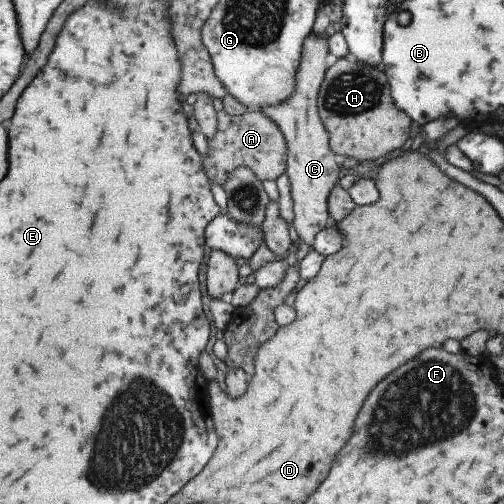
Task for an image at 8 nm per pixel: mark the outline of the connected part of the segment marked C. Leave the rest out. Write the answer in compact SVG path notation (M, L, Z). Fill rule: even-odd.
M323 34L306 36L303 42L300 64L295 76L293 93L284 101L275 105L268 105L259 110L272 122L278 125L287 144L287 167L291 182L291 197L293 202L294 220L291 230L295 242L302 242L313 246L316 235L328 224L330 213L328 197L331 190L340 180L341 164L336 162L337 154L329 145L329 130L324 126L318 112L318 95L328 70L328 40Z

